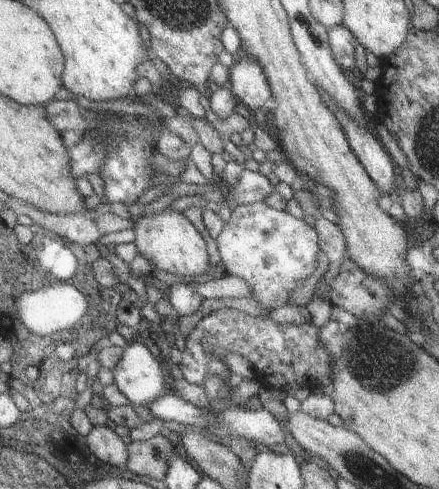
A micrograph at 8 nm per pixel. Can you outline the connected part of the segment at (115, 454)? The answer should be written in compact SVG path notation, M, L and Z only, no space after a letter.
M94 426L85 436L91 453L112 466L123 466L127 461L127 448L121 437L107 426Z

